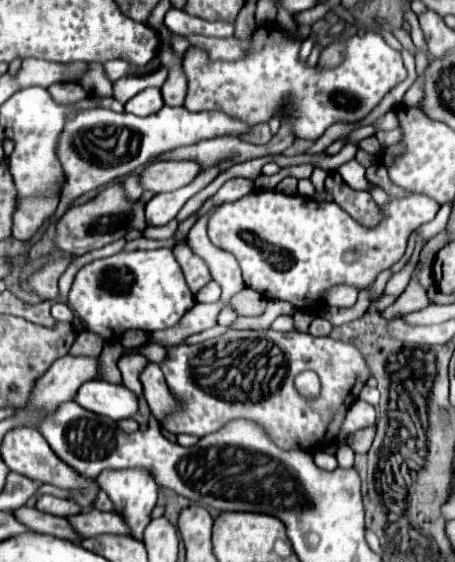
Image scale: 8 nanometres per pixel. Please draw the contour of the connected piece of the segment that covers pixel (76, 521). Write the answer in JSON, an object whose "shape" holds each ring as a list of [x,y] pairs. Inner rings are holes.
{"shape":[[[96,508],[88,512],[74,514],[66,518],[70,526],[74,526],[74,532],[78,532],[78,538],[90,538],[98,534],[130,534],[124,518],[116,512],[100,512]]]}

